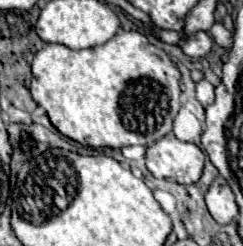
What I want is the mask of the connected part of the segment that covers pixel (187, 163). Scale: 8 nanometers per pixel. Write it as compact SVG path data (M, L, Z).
M166 134L146 148L146 168L154 178L188 186L200 180L202 166L202 150L196 144L178 140L174 134Z

